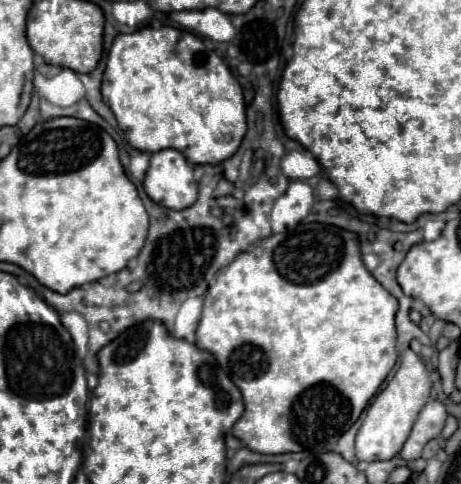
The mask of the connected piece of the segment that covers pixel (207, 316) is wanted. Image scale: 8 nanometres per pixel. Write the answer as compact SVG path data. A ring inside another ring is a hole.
M300 223L298 227L280 233L280 235L270 235L262 239L258 245L252 249L240 253L224 273L218 275L216 283L208 289L204 297L204 309L202 309L202 319L196 329L196 347L202 347L202 351L210 351L220 367L230 375L234 385L242 391L244 399L244 415L236 421L232 433L238 437L248 449L256 453L266 453L266 455L278 455L278 453L298 453L304 447L316 447L318 443L318 453L328 451L336 441L346 433L364 407L368 405L370 397L380 389L388 373L392 371L398 353L396 353L396 327L394 327L394 315L398 311L398 301L372 277L372 273L364 267L360 259L360 243L356 233L350 233L346 229L334 227L334 225L322 225L322 223Z

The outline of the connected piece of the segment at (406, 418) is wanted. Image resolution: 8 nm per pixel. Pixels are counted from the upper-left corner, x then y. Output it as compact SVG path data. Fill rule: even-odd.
M406 349L400 353L400 367L392 381L378 393L374 403L368 407L366 417L358 429L356 435L356 457L360 461L384 461L392 459L396 453L400 453L404 441L408 439L412 425L420 413L420 409L426 405L428 395L430 395L430 373L426 365L420 361L420 357L412 351Z

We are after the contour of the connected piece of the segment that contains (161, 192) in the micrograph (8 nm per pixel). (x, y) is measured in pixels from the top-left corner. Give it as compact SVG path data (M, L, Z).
M164 149L152 155L146 173L148 197L166 209L182 211L196 203L198 185L192 175L192 165L176 149Z

